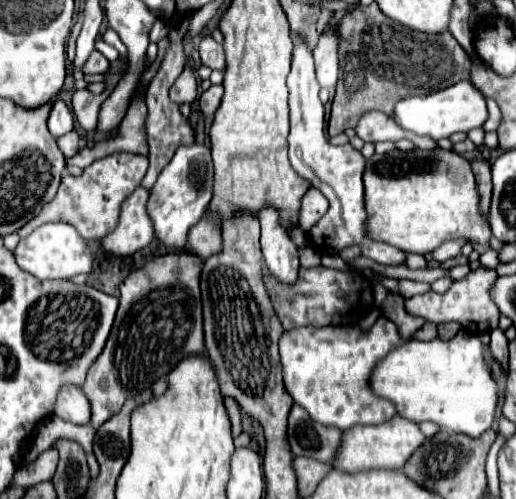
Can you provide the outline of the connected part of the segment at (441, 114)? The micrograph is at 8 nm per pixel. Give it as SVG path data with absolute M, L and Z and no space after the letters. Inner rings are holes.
M463 80L441 92L403 98L401 102L395 104L393 120L399 128L407 132L413 132L417 136L429 136L433 140L441 140L441 138L449 138L455 132L469 132L473 128L481 128L483 122L487 120L487 106L485 106L485 98L481 96L481 92L475 90L471 82Z

